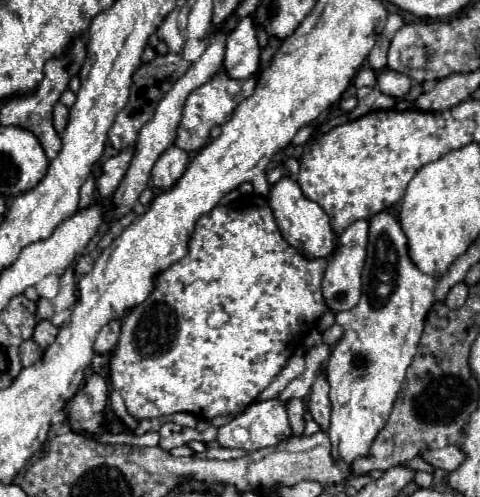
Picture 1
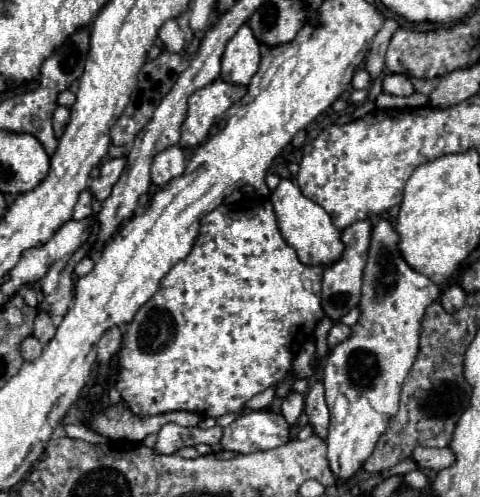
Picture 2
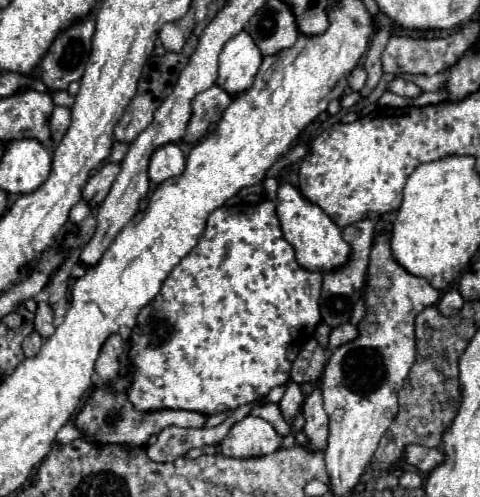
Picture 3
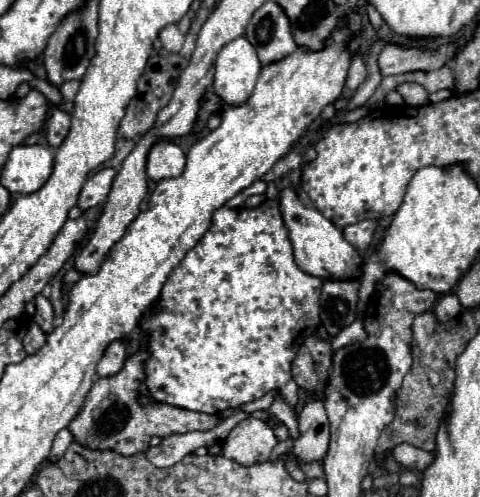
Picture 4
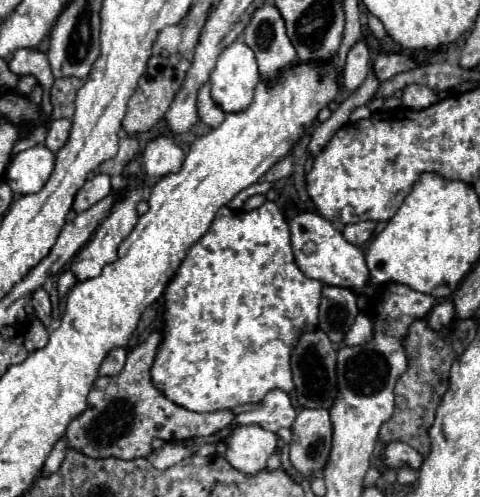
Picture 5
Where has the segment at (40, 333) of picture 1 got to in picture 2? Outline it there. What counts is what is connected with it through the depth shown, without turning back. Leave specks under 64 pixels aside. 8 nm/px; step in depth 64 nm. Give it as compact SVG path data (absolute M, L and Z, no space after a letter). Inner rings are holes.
M38 312L36 324L34 324L34 336L36 336L42 344L48 344L48 340L52 340L54 334L56 334L56 328L54 328L50 316L48 316L46 312Z

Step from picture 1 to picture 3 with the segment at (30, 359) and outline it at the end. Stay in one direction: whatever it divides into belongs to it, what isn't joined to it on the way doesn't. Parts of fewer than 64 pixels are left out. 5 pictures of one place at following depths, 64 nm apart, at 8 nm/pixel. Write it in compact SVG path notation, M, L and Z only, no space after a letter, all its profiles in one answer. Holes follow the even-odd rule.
M32 332L24 342L22 342L22 350L24 350L24 356L26 358L32 358L32 356L36 356L38 352L40 352L40 346L42 346L42 338L36 334L36 332Z

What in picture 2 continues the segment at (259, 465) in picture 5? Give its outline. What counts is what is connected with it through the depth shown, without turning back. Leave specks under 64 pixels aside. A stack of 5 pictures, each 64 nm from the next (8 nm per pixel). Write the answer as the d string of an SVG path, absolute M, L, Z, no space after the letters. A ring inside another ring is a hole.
M270 406L250 410L242 418L224 428L220 446L240 454L278 448L290 440L290 426L282 412L274 412Z

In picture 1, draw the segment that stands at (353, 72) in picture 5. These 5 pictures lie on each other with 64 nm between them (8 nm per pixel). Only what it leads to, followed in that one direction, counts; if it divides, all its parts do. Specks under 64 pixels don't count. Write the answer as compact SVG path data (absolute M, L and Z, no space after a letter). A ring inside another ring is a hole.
M362 68L358 72L358 76L354 78L354 86L362 88L362 86L374 86L376 84L376 72L372 68Z

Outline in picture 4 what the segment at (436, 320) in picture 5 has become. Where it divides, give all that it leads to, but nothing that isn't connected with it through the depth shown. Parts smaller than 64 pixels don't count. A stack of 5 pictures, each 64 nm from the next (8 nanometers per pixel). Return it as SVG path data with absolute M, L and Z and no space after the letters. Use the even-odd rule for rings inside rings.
M450 292L450 294L444 294L444 296L436 302L436 306L434 306L434 314L436 314L436 318L438 318L440 322L448 322L450 318L458 316L460 310L462 310L462 304L460 304L458 296L452 294L452 292Z

